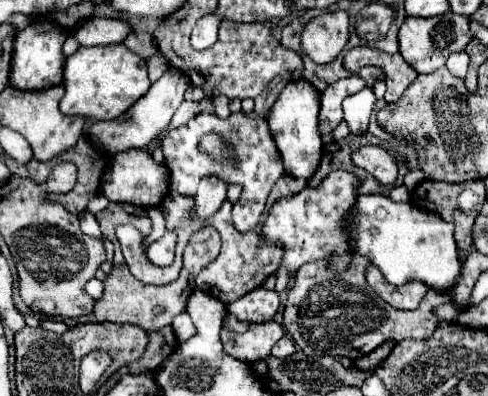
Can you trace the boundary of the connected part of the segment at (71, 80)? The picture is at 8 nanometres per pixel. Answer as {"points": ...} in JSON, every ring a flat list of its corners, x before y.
{"points":[[125,44,79,48,65,62,65,96,61,100,63,114,77,114,95,120,113,120,121,116,133,102,137,102,151,86,147,66,141,56,131,52]]}

